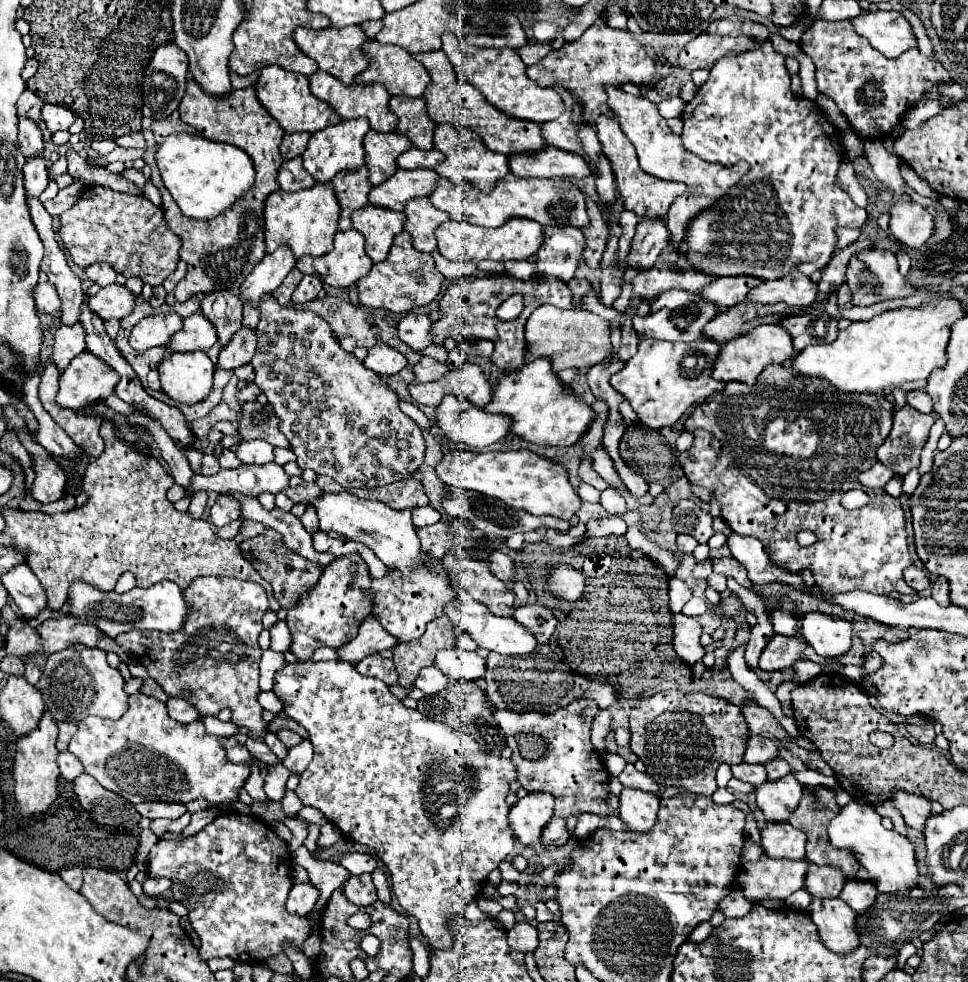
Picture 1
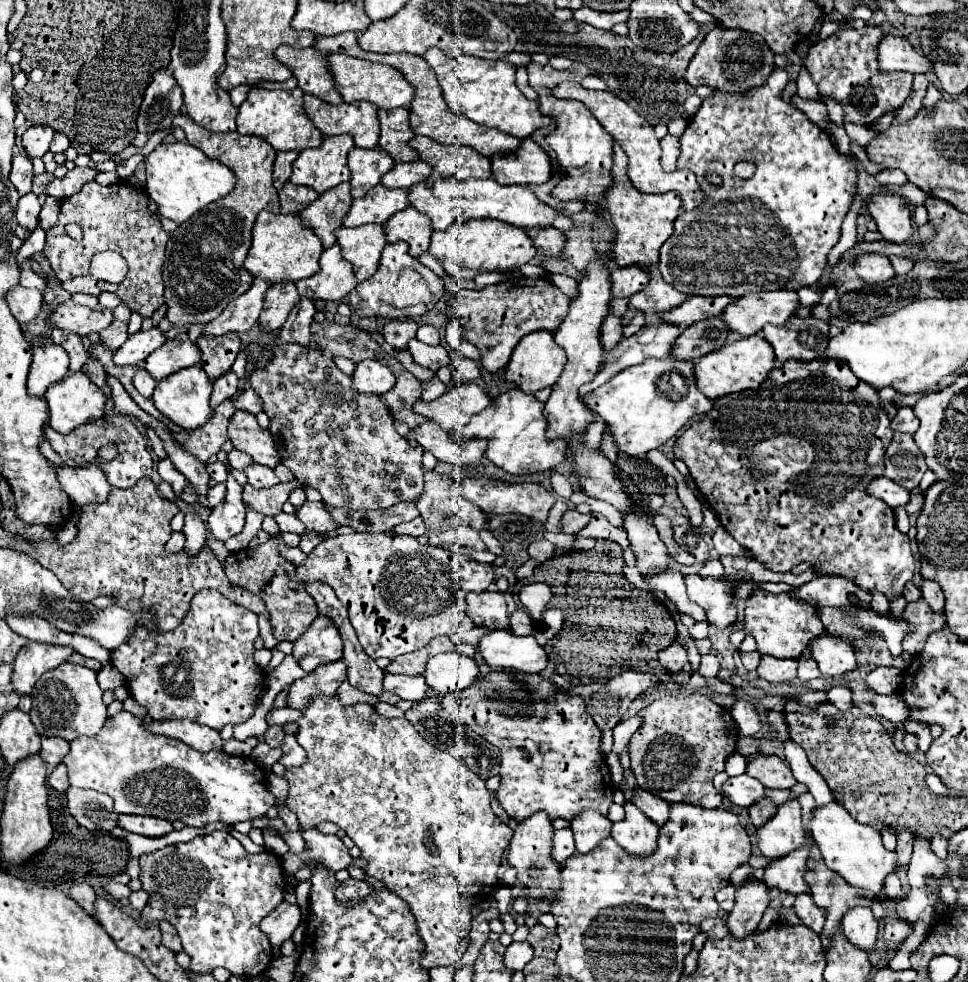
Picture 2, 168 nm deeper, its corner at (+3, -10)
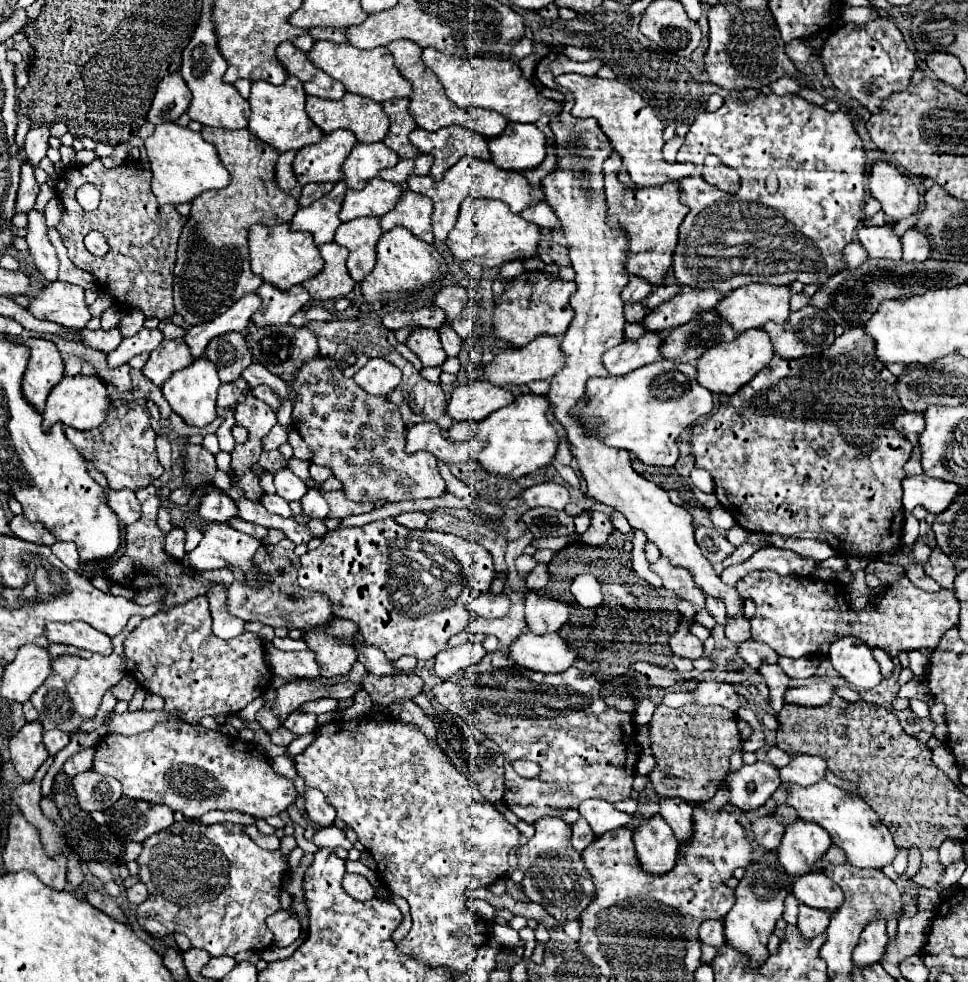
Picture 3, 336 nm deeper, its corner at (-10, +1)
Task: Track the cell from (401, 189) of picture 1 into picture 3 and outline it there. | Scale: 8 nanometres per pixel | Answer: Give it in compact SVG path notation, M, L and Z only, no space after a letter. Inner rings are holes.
M374 177L360 191L346 191L340 209L340 221L352 221L356 217L380 217L394 209L402 191L396 183Z

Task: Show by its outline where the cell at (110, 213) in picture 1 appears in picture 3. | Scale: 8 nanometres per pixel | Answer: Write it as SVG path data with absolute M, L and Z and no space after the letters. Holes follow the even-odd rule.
M96 157L88 165L64 167L58 179L56 195L64 205L60 223L56 225L72 263L96 277L100 291L108 293L118 307L140 309L146 319L170 319L174 315L172 305L172 283L174 283L174 259L176 245L186 225L186 217L178 215L176 207L160 205L150 189L152 173L138 165L138 161L126 159L116 169L106 169ZM84 183L96 185L100 191L100 205L96 211L84 211L76 201L76 189ZM88 229L100 231L110 251L104 257L94 257L84 247L84 237Z

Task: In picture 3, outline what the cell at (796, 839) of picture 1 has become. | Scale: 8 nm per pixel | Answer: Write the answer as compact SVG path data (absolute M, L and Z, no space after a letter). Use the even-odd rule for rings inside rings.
M822 871L800 877L794 883L792 893L804 905L824 909L828 913L834 913L840 903L844 903L844 893L840 887L836 887L836 883L832 883L832 879L828 879Z

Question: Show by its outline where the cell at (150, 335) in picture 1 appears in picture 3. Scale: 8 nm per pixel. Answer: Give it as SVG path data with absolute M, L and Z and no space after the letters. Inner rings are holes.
M140 329L134 337L124 339L112 353L108 353L108 367L116 369L124 363L128 363L134 355L140 355L144 351L152 351L156 349L156 345L160 345L162 341L162 333L160 329Z

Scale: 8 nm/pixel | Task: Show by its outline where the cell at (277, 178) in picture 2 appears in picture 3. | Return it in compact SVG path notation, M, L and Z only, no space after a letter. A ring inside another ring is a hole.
M286 151L286 153L280 153L278 159L276 159L276 183L282 191L286 191L288 195L292 195L296 201L300 199L300 191L302 191L302 185L296 181L296 177L290 173L290 165L294 161L294 151Z

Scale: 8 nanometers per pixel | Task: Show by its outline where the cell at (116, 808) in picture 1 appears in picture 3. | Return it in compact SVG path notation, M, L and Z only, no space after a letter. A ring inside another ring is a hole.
M84 771L72 779L78 807L92 813L92 811L102 811L112 807L120 797L122 789L118 779L100 775L96 771Z

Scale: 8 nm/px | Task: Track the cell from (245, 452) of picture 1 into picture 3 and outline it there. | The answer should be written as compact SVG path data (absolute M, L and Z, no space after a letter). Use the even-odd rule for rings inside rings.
M282 469L274 473L274 485L276 485L276 493L286 501L300 501L308 491L306 483L298 479L290 469Z

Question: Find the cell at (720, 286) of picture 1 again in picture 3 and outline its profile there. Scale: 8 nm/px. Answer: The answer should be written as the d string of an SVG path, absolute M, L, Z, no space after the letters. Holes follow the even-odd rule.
M686 287L674 299L670 299L670 301L658 305L656 309L652 309L642 319L642 325L644 325L646 331L656 331L656 333L670 331L672 327L680 327L680 325L688 323L690 319L694 319L696 315L710 311L712 307L716 307L716 303L720 299L722 299L722 293L718 293L714 289L702 291L702 289Z

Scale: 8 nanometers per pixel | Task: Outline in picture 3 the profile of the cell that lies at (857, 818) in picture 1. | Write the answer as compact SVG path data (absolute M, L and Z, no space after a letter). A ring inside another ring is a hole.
M820 781L810 787L796 787L794 783L786 783L786 791L788 791L786 803L796 809L798 817L824 827L832 837L832 843L846 851L846 859L850 865L876 869L892 865L898 851L892 841L892 833L888 831L888 827L884 827L884 823L880 823L878 815L870 811L862 797L850 795L830 785L828 781Z

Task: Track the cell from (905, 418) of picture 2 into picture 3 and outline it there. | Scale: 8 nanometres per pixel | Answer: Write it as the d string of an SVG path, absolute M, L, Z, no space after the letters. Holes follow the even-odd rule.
M902 413L894 419L892 425L900 435L914 439L924 431L924 417L922 417L922 413Z

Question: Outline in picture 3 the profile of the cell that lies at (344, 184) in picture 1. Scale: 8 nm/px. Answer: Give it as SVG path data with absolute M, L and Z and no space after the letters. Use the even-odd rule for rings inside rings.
M338 181L328 195L324 195L322 199L318 199L308 207L300 207L290 221L290 229L312 233L316 245L330 243L340 225L338 213L342 207L344 193L346 193L346 183Z

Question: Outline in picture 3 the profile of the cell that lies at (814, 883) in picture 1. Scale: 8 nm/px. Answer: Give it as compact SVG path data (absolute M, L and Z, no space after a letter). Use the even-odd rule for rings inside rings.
M800 905L796 927L800 929L800 935L804 935L804 939L812 939L812 937L824 933L828 923L830 923L828 911L820 911L820 909L814 909L808 905Z

